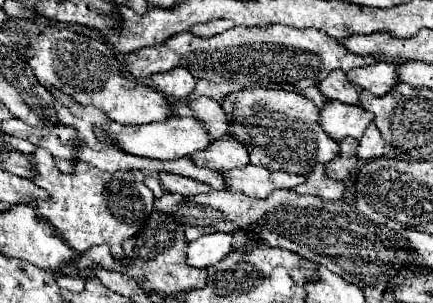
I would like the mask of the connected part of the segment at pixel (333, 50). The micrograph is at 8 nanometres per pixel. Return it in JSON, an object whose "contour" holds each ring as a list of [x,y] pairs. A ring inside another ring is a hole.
{"contour":[[[235,26],[223,34],[211,36],[211,38],[199,38],[189,32],[177,34],[169,38],[161,46],[141,48],[137,52],[125,54],[125,70],[137,78],[147,78],[155,72],[167,72],[177,68],[179,64],[187,68],[195,78],[205,78],[209,82],[221,84],[231,82],[241,88],[283,88],[283,90],[295,90],[301,94],[305,88],[317,88],[319,82],[331,72],[331,70],[343,70],[349,72],[357,66],[375,64],[377,60],[371,56],[359,56],[359,54],[347,54],[339,46],[337,40],[329,38],[323,32],[305,28],[295,30],[289,26]]]}

